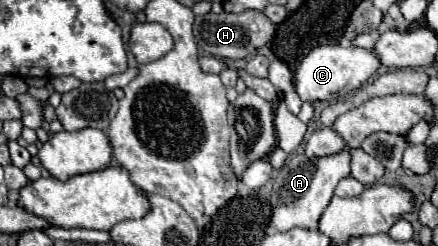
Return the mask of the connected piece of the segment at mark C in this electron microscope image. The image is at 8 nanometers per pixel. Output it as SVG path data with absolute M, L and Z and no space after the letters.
M321 45L305 55L295 71L295 91L301 101L333 101L337 95L347 95L359 89L375 71L379 69L379 59L371 49L341 47L341 45Z

